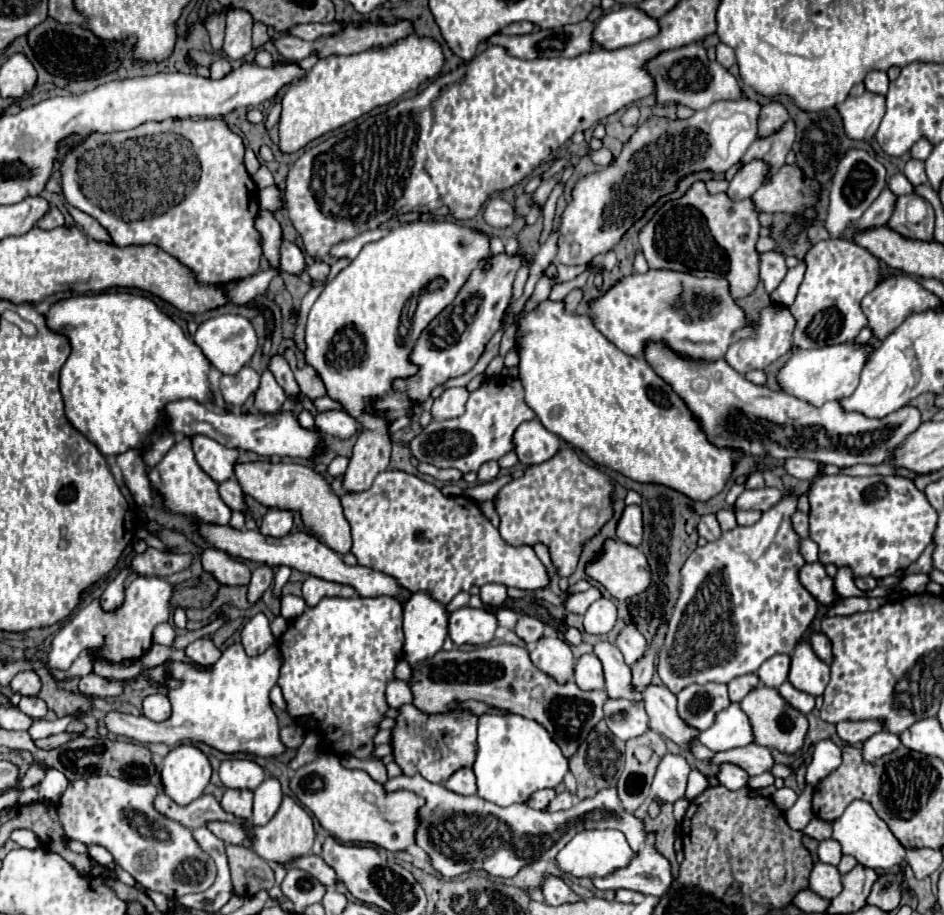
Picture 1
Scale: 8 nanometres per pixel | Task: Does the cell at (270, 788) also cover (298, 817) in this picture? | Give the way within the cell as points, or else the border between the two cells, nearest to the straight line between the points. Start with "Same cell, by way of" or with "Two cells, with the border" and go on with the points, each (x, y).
Two cells, with the border (255, 827), (265, 826), (272, 820), (280, 809), (283, 796)

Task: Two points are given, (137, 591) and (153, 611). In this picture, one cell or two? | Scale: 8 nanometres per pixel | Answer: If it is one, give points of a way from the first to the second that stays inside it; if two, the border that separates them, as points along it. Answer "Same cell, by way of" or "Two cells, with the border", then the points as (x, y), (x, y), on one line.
Same cell, by way of (152, 596)

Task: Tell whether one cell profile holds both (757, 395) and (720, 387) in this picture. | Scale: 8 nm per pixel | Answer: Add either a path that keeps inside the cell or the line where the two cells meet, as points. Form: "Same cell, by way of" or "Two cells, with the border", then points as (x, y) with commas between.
Same cell, by way of (728, 398)

